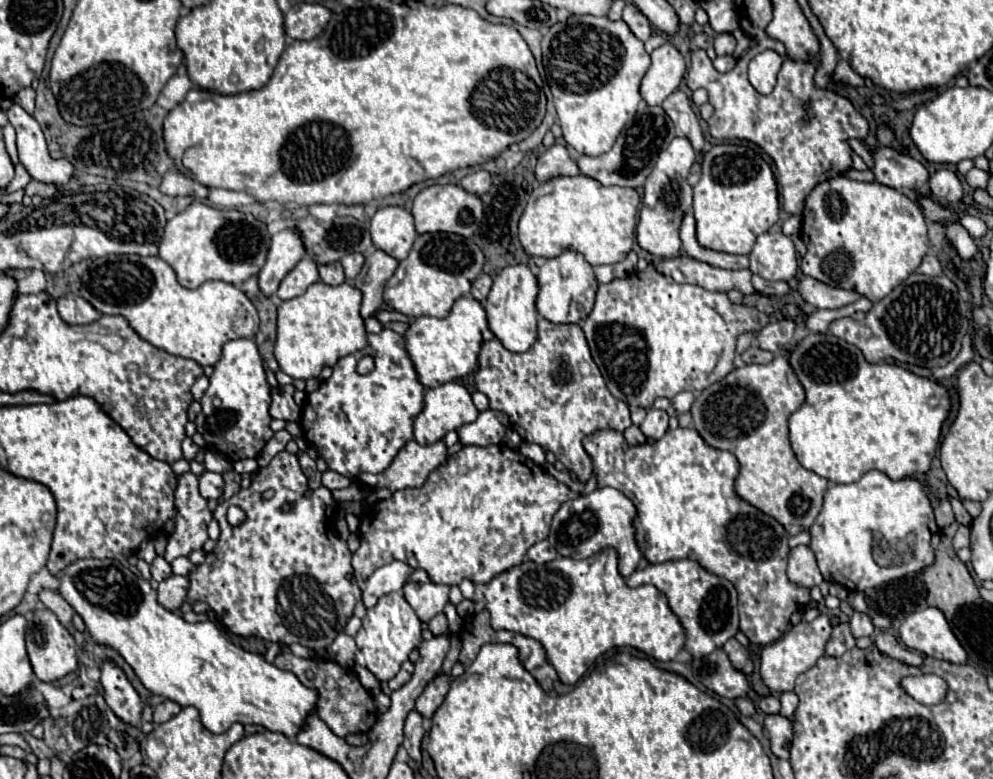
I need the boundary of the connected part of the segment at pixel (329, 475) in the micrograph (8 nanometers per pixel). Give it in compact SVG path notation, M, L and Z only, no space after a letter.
M327 470L323 472L323 486L329 488L329 490L335 490L335 488L347 488L351 484L349 478L333 472L333 470Z

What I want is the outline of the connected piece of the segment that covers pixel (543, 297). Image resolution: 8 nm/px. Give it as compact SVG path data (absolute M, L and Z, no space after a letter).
M575 250L563 252L559 258L547 260L537 274L539 280L539 296L537 296L537 310L543 318L555 322L555 324L569 324L569 322L581 322L587 318L587 314L593 310L595 292L597 292L597 280L593 266Z

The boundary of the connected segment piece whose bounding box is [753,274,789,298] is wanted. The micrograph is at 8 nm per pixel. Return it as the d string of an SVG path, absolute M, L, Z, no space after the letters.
M753 274L753 288L761 294L767 294L767 296L785 296L789 292L789 284L787 282L769 282L769 280L763 280L759 278L757 274Z

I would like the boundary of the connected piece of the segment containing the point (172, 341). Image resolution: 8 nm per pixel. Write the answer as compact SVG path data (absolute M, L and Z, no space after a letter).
M103 256L89 264L89 270L81 278L81 296L91 302L95 310L101 314L121 314L129 320L131 328L153 346L183 358L193 358L201 366L213 366L221 358L221 348L229 340L237 338L253 338L259 328L259 316L251 300L233 284L227 282L205 282L197 290L189 290L181 286L175 278L175 270L167 266L159 256Z

